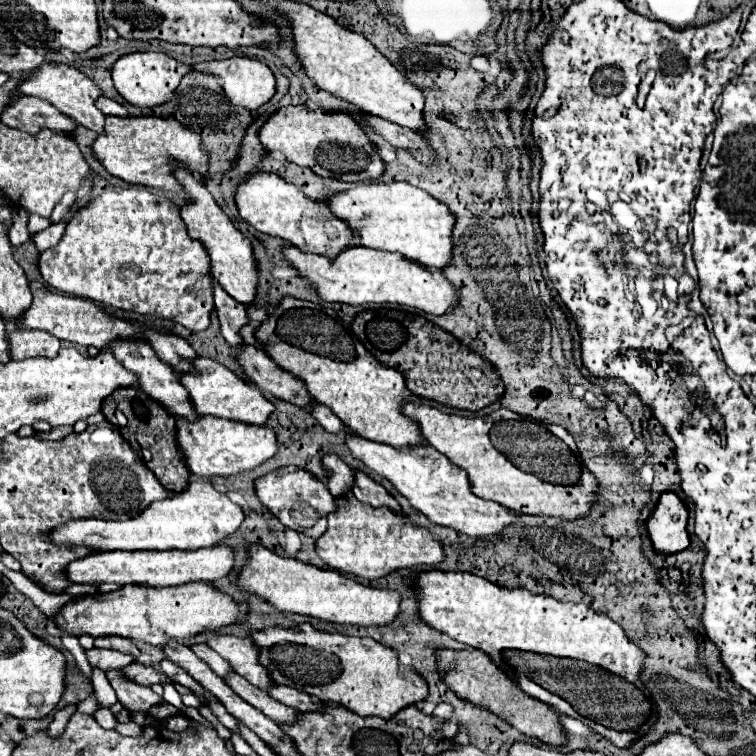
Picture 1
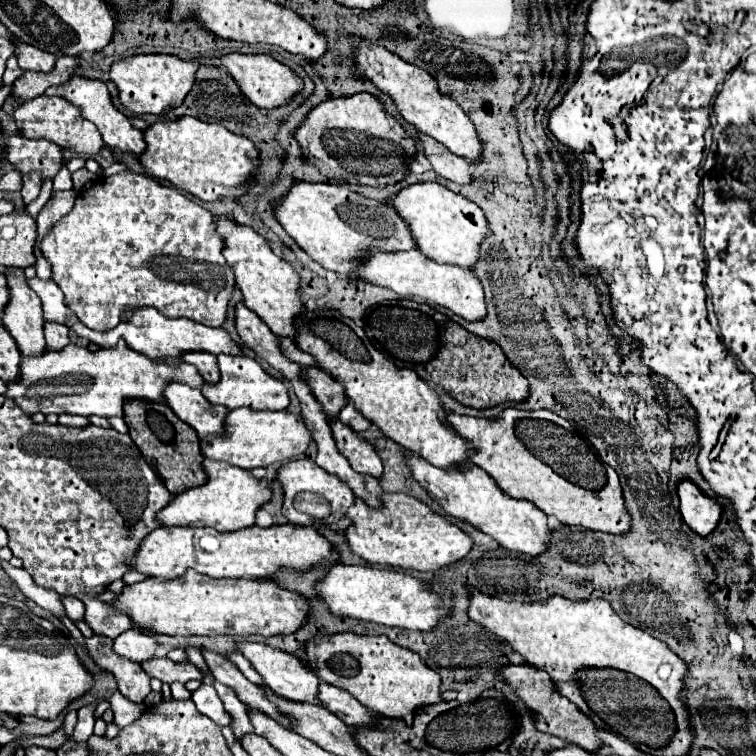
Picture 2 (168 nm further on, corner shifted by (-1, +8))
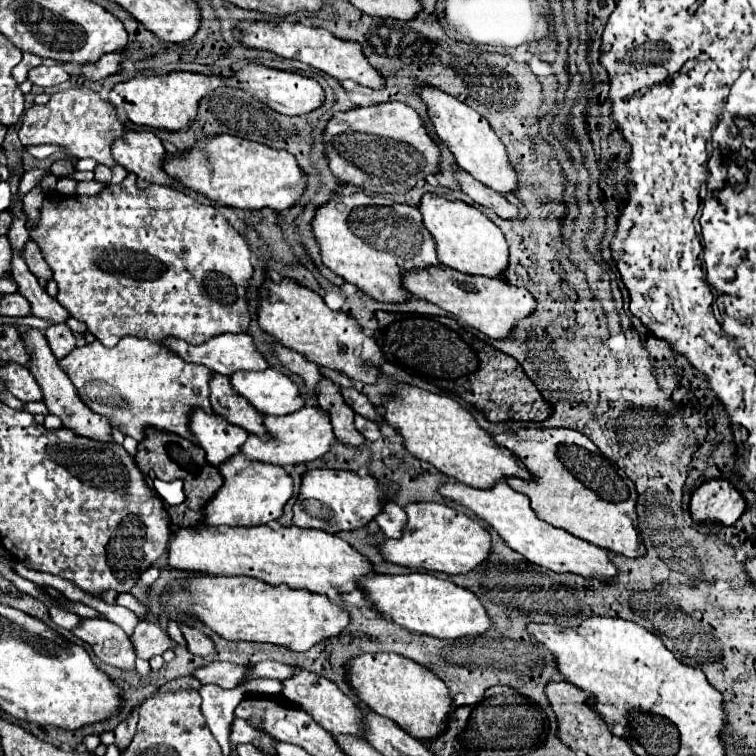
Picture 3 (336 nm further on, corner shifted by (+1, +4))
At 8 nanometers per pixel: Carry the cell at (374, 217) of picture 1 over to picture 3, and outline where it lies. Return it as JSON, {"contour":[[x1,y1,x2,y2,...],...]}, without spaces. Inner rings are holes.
{"contour":[[423,194,419,212,423,224,435,240,437,258,443,266,475,276,499,276,507,266,507,242,501,230,475,206,453,198,451,194]]}

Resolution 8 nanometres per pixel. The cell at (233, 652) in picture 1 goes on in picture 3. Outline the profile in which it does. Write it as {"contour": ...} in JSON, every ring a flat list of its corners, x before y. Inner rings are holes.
{"contour":[[293,666,293,676,281,680,281,696,291,702,293,706,297,706,299,710,307,712,313,720,317,720,317,724,323,724,323,728,327,732,333,732,333,734,357,734,357,736,363,736,361,734,361,728,363,728,363,722,361,722,361,712,357,708,357,704,347,696,343,694,331,680,307,670,307,668,301,668,301,666]]}

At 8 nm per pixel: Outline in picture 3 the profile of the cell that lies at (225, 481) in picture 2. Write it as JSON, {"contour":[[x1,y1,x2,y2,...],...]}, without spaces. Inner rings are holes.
{"contour":[[235,454,229,460,225,460,219,466,219,472,223,474,223,486,217,490,217,494,203,506,203,526,259,526,267,524,271,520,277,520,283,512,285,502,293,494,293,480,283,468,275,468,273,464,259,464,253,460,243,460,243,456]]}

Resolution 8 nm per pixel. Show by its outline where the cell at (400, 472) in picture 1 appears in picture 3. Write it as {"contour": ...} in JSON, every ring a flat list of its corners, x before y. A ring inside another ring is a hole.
{"contour":[[499,480,493,488,473,488,465,486,461,482,445,482,439,486,439,494,447,500,463,504,467,510,471,510,479,520,485,520,491,528,497,530,497,534,503,538,503,542,525,556,529,562,549,568,553,572,575,572,585,578,599,576,603,580,609,580,615,576,615,566,609,562,603,548,593,546,581,538,575,538,573,534,567,534,563,528,555,528,543,520,539,520,529,506,529,498,525,494,513,492,503,480]]}

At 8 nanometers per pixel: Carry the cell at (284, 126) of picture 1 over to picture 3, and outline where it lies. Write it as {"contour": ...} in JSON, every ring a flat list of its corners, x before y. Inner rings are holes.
{"contour":[[383,102,333,114,323,130,323,146,329,170,345,184,363,188,367,194,405,194,415,186,417,180,425,178,427,174,435,174,439,164,439,148,427,136,419,114,403,102]]}

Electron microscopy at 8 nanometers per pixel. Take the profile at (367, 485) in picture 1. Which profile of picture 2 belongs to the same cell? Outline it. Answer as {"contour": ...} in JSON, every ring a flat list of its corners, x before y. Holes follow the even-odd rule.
{"contour":[[339,418,329,420,329,424,331,424,333,438,337,442,339,452,351,462,351,466,357,472,367,472,367,474,379,478,383,472,383,464,381,464,381,458,377,456,373,444,367,442,361,434,351,432,351,428,341,424]]}

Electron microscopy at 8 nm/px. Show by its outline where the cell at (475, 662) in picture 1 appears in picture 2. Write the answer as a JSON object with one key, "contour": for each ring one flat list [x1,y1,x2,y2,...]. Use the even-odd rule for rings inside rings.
{"contour":[[505,666,501,672,503,672,505,680,511,684,511,688,517,692,517,696,521,696,521,700,533,710,533,714,537,718,535,720,537,730,563,738,563,740,567,740,583,750,591,750,591,752,595,752,603,746,603,740,597,736,599,726,587,714,583,714,573,702,569,702,565,696,561,696,557,692,557,686,553,684,553,680,547,672,541,672,533,666]]}

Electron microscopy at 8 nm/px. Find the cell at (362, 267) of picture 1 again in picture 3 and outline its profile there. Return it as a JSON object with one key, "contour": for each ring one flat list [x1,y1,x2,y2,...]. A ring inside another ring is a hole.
{"contour":[[415,268,403,272,401,276,403,288,421,300,427,300,455,316,459,316,469,326,481,330,489,338,507,338,515,320,531,314,535,310,535,300,525,288,509,286,503,278,483,278,483,276,469,276,463,272,455,272,453,268]]}

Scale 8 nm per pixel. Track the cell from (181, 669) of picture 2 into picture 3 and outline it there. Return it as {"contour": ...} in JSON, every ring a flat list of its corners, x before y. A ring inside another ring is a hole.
{"contour":[[211,662,207,666,195,668,191,672,193,678,197,678,201,684,217,684,221,688,235,688,243,682,245,666,237,666,231,662]]}

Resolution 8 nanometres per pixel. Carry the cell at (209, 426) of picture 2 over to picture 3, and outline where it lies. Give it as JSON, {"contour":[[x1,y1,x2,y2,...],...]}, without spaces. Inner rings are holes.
{"contour":[[193,408,193,410,191,410,191,414,189,414,189,428,191,428,193,436,197,438,199,446,205,450,207,462,211,462,211,464,215,464,215,466,219,466,219,464,221,464,223,460,227,460,229,456,237,454,239,448,241,448,241,444,247,440,247,434,249,434,247,430,229,424,223,416,215,414,215,412,207,414,203,408]]}

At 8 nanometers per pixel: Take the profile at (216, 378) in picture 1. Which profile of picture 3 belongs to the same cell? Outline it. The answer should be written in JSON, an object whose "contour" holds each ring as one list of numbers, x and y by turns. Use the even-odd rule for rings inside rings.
{"contour":[[275,368,261,372,235,372,231,376,231,386,261,414,285,416,305,404,299,388]]}

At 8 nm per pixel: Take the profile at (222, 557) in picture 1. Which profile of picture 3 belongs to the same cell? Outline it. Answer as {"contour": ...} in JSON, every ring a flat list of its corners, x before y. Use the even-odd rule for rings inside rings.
{"contour":[[207,526,177,528,167,548,167,566,211,576,247,576,267,584,287,584,291,588,325,594,335,604,351,604,357,608,365,608,367,604,363,604,355,580,371,572,369,560,339,536,297,526,227,528,225,532,213,532]]}

